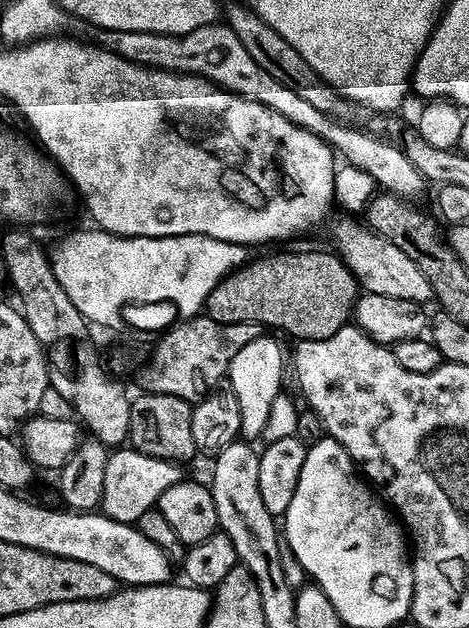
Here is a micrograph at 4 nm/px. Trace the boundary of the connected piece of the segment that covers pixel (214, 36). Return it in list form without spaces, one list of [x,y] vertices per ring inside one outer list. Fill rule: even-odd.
[[[208,23],[204,27],[196,27],[192,31],[180,34],[98,29],[96,35],[98,35],[96,37],[97,44],[101,45],[103,49],[112,51],[120,59],[128,59],[137,65],[147,65],[150,69],[167,69],[169,73],[190,73],[193,77],[204,77],[220,89],[227,89],[230,93],[252,99],[256,103],[284,115],[284,119],[296,123],[296,127],[307,129],[318,136],[320,140],[326,142],[334,150],[335,154],[342,156],[343,153],[346,156],[343,157],[345,164],[355,165],[360,171],[368,174],[379,190],[393,193],[396,197],[414,199],[414,196],[422,188],[427,188],[428,182],[426,178],[420,175],[420,171],[416,171],[416,167],[412,167],[410,160],[402,156],[402,150],[397,144],[391,143],[389,140],[369,131],[361,133],[360,130],[354,129],[358,127],[351,127],[349,124],[335,121],[334,118],[316,111],[316,107],[312,107],[312,103],[307,103],[306,100],[300,99],[300,95],[296,95],[296,91],[288,91],[288,87],[284,87],[284,83],[276,83],[276,79],[272,79],[272,75],[268,75],[268,71],[262,70],[256,64],[256,59],[252,59],[252,55],[248,55],[248,50],[240,44],[240,39],[236,39],[234,32],[225,23],[219,23],[219,25]]]

